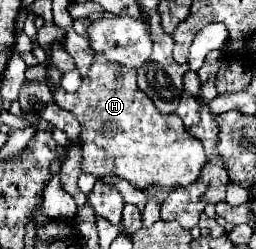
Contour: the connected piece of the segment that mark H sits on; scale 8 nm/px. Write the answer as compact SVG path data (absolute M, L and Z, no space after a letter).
M99 53L99 61L93 63L93 67L87 73L87 79L75 93L65 93L61 87L57 87L53 91L53 99L59 107L71 111L81 121L81 127L83 127L81 169L85 173L99 175L99 177L115 173L117 177L129 181L137 189L145 189L147 185L177 187L177 185L191 185L199 177L203 165L207 163L207 155L201 141L189 135L179 115L159 113L153 101L137 87L135 69L127 69L125 65L107 65L107 61L103 59L103 53Z

